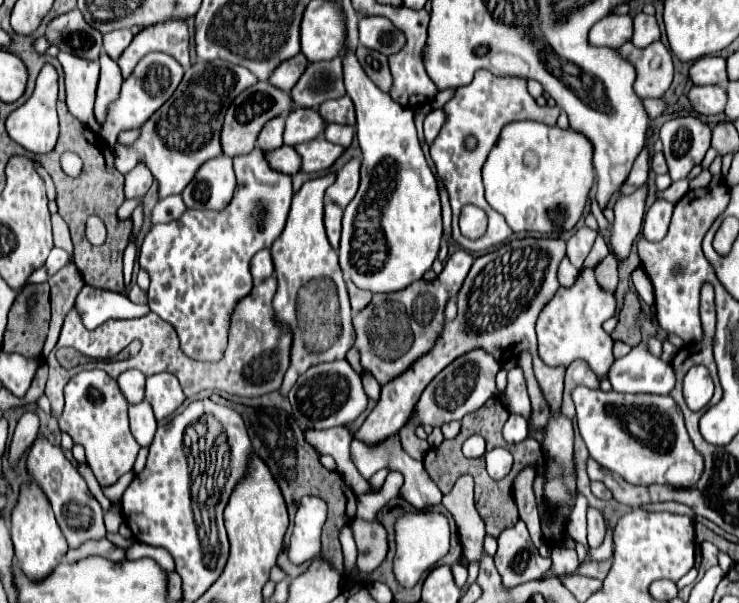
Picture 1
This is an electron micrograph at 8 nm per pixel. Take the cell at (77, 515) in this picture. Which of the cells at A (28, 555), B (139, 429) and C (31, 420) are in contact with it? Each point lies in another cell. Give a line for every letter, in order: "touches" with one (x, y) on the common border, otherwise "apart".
A: touches (52, 510)
B: apart
C: touches (34, 440)

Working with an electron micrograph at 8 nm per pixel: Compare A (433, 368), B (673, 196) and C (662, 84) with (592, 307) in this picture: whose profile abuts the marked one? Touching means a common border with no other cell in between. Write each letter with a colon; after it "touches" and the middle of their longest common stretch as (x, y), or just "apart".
A: touches (536, 335)
B: apart
C: apart

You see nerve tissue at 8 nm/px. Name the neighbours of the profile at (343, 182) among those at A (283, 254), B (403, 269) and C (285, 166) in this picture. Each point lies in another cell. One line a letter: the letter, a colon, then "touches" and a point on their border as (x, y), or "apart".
A: touches (329, 186)
B: touches (358, 184)
C: apart

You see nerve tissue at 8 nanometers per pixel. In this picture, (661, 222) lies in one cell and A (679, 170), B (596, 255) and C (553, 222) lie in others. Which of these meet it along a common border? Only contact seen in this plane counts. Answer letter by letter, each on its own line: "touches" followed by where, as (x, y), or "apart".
A: apart
B: apart
C: apart

